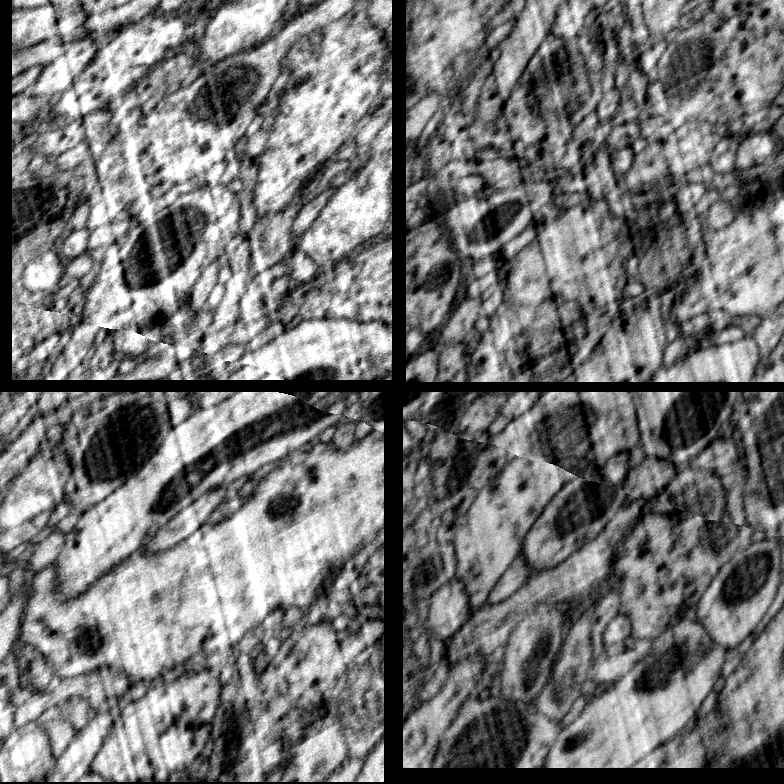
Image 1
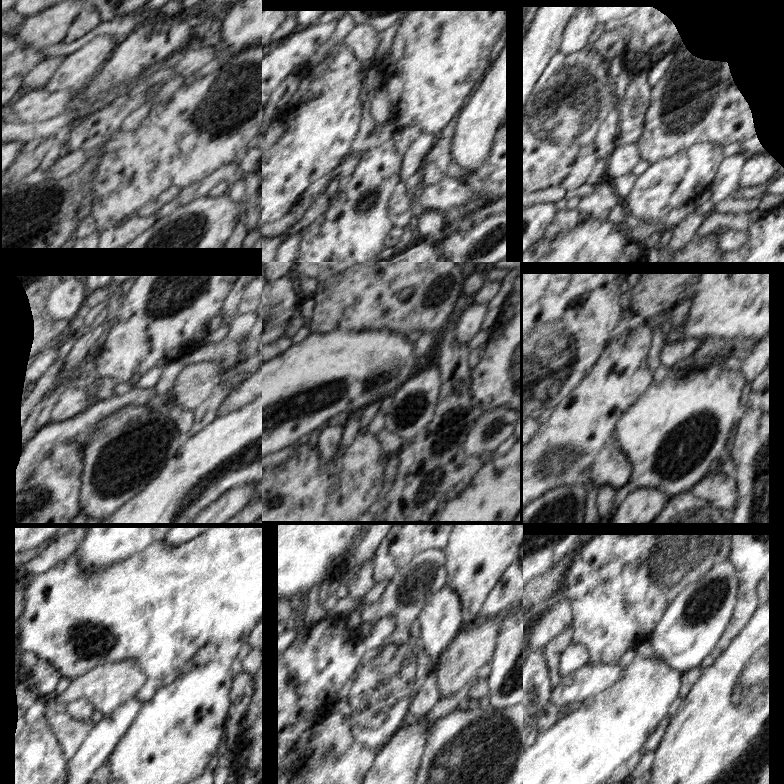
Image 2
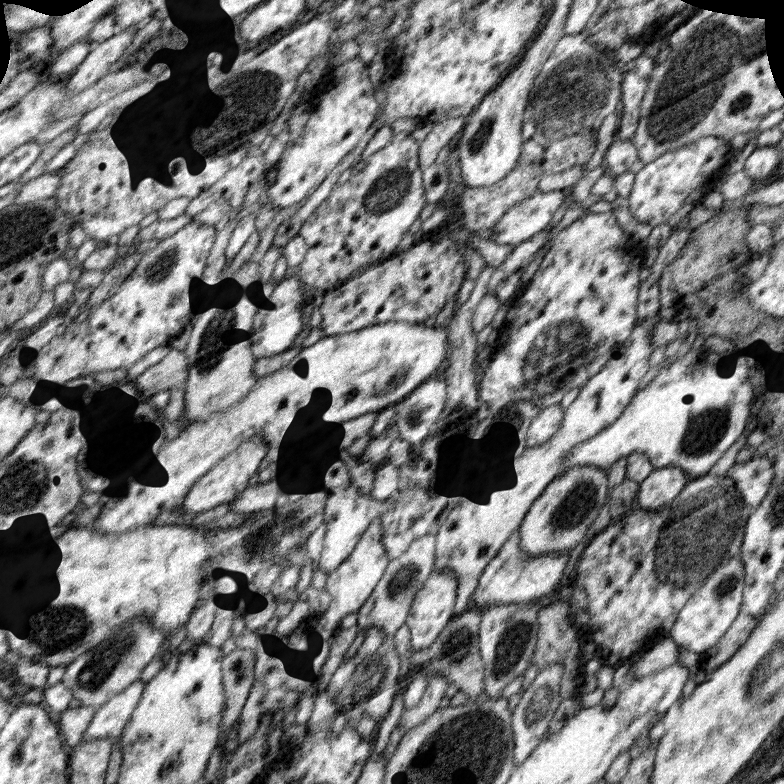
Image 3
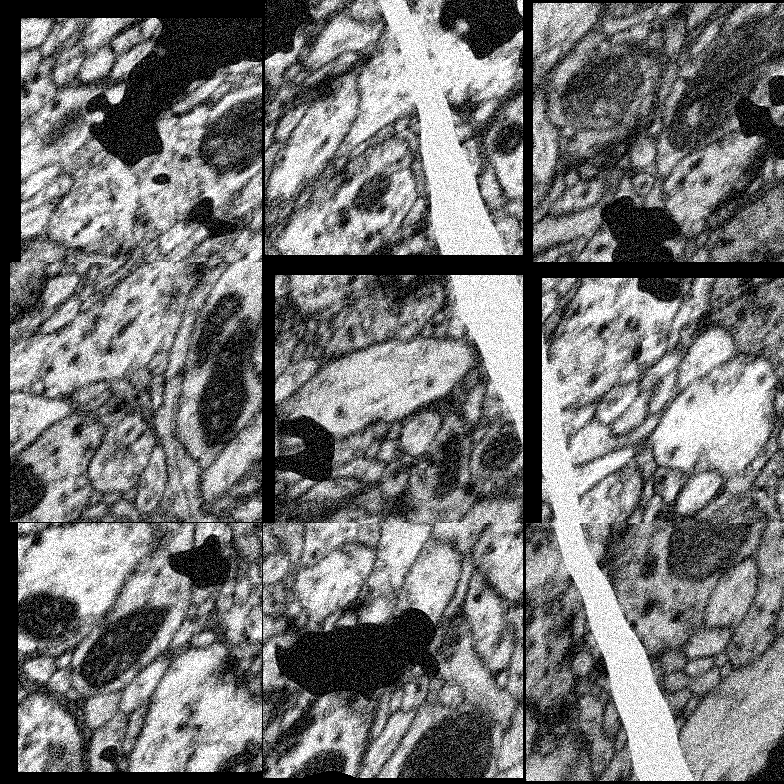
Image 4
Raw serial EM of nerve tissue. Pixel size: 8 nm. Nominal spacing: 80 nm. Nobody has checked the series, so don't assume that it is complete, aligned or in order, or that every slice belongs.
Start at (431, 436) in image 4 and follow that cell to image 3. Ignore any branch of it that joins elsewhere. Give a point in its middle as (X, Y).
(417, 414)

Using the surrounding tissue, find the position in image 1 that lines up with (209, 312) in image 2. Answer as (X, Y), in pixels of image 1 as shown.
(187, 280)

